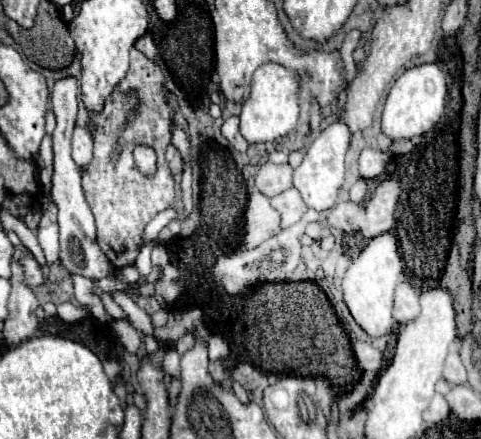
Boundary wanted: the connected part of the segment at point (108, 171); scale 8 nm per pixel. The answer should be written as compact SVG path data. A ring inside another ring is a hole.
M133 47L127 77L113 89L111 97L105 101L103 111L91 113L95 157L83 173L83 191L91 213L95 215L97 243L117 269L135 263L141 249L141 233L145 225L159 211L167 209L175 199L173 177L165 161L165 147L171 141L169 123L173 119L173 113L167 103L163 83L165 81L161 65L149 61L141 51ZM129 91L135 91L137 95L131 97ZM139 143L153 145L153 149L157 151L159 163L155 177L143 177L133 165L131 153Z

